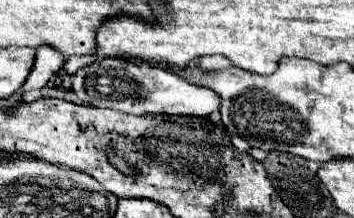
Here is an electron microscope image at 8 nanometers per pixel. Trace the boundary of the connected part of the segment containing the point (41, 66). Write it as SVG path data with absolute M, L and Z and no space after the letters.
M39 46L37 48L37 58L35 58L35 66L29 74L29 78L25 80L25 84L21 86L19 94L25 94L33 88L43 88L49 84L49 80L53 78L53 74L59 72L59 68L63 66L65 58L61 52L49 48L49 46Z

